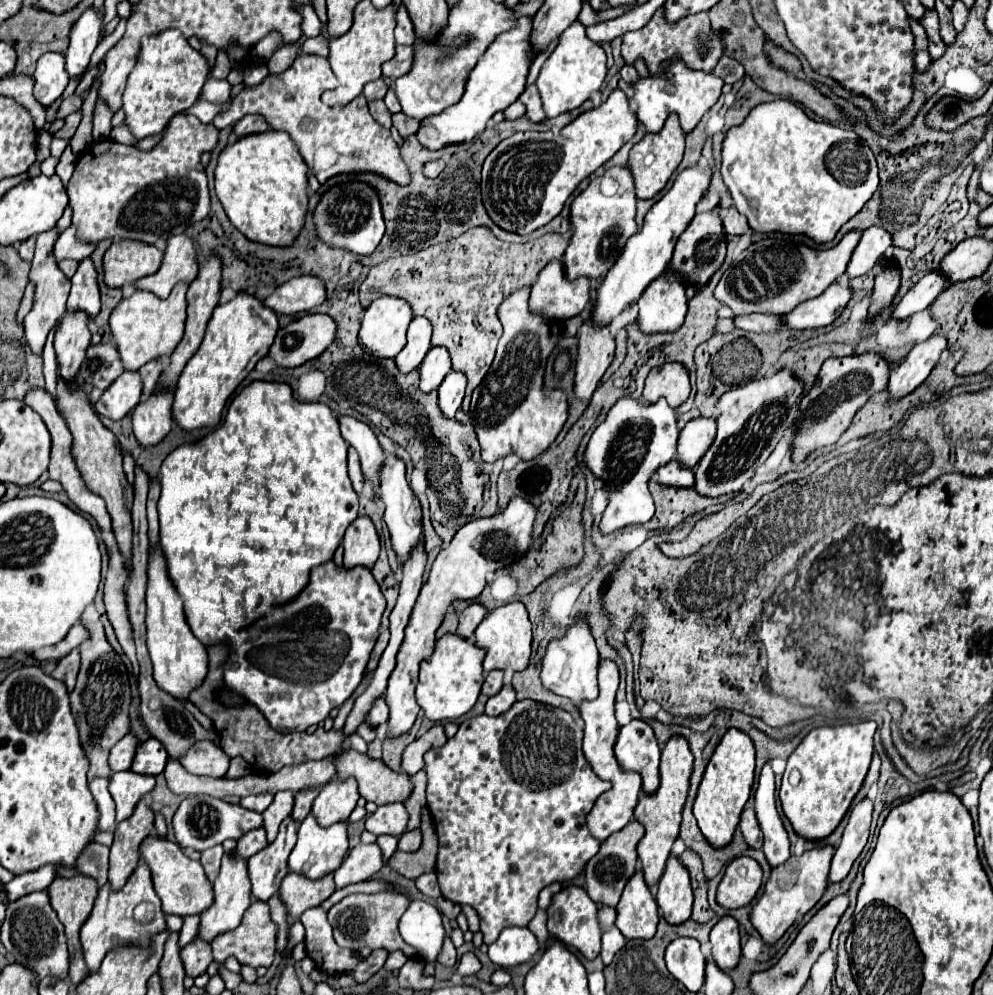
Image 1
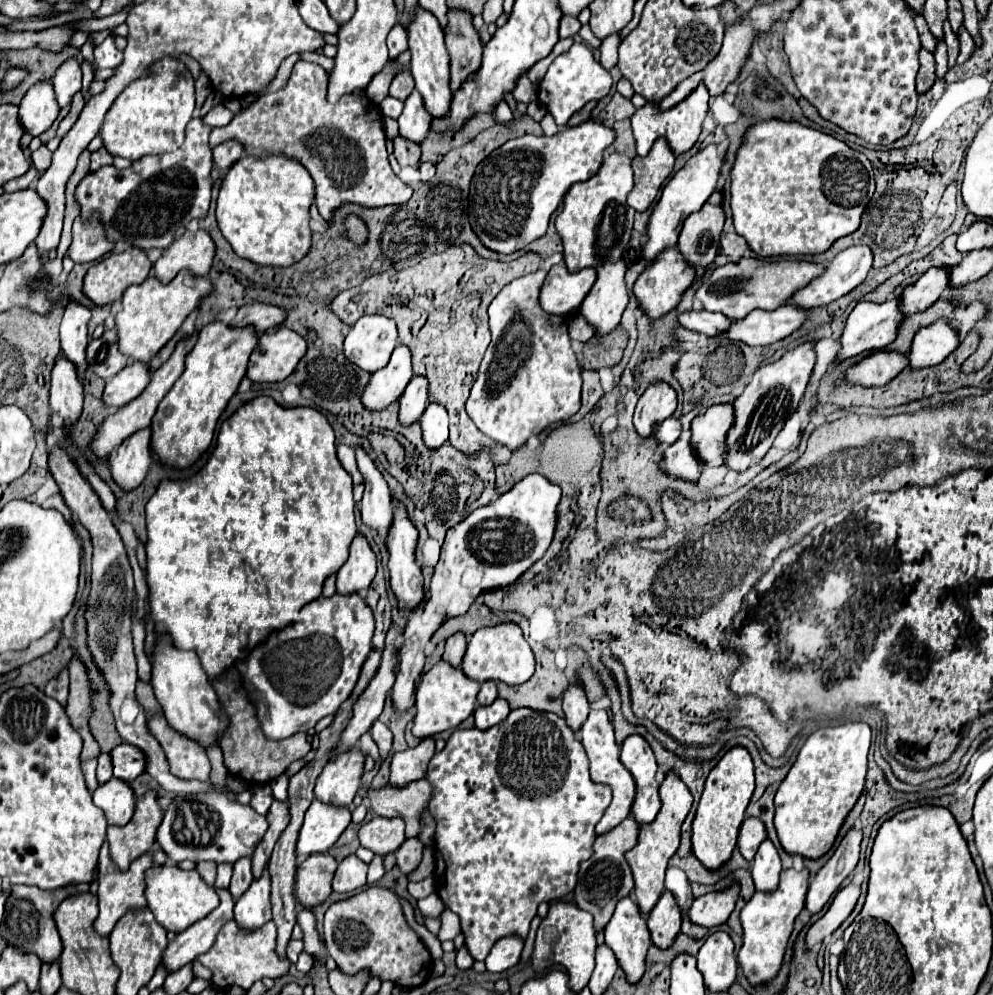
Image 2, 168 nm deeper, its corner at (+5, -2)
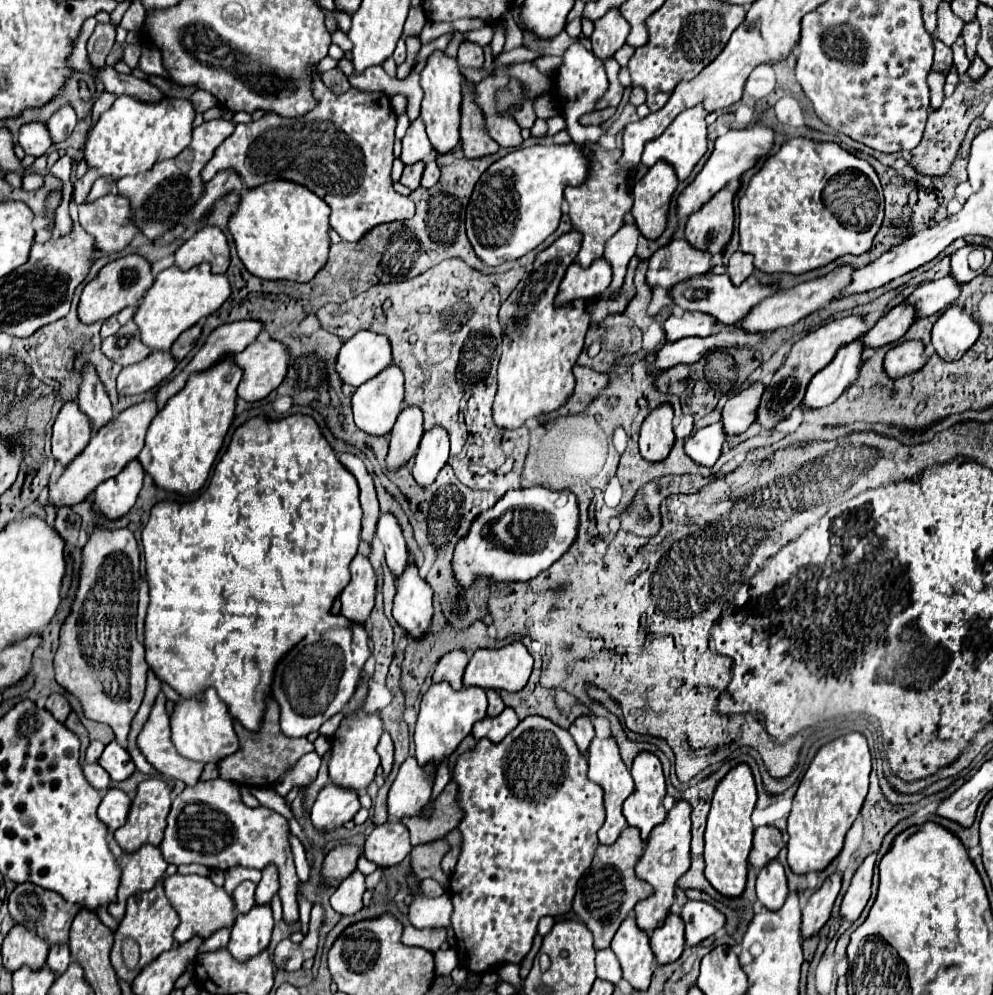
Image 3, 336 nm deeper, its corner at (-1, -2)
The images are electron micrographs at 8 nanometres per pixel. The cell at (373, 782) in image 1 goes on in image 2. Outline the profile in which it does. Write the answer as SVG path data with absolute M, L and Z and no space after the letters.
M427 779L413 781L405 787L383 785L379 789L367 787L363 791L375 815L401 817L407 825L407 837L415 837L419 833L419 815L427 807L427 799L431 797L431 785L427 783Z

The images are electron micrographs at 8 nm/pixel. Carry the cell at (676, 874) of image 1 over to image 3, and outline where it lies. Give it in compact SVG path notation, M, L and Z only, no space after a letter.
M671 913L669 919L651 933L651 949L655 953L655 961L659 965L673 963L681 957L685 947L685 937L681 931L681 917Z

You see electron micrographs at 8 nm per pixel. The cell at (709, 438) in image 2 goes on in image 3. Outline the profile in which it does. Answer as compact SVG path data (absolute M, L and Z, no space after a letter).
M761 381L753 383L751 387L743 389L741 393L733 395L725 407L723 407L723 423L729 431L729 437L747 431L747 427L757 419L757 407L761 401L761 395L765 391L765 385Z

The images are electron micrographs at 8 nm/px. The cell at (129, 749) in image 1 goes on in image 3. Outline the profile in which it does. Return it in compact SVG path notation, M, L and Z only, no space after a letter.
M91 763L91 765L83 765L83 775L87 779L87 783L91 787L95 787L97 791L105 791L109 787L109 775L105 775L105 769L99 763Z

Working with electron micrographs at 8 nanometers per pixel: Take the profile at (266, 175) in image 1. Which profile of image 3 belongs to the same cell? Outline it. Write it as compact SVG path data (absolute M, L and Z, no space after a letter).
M273 181L247 191L229 221L237 255L245 269L267 281L307 283L327 263L329 255L329 205L297 183Z

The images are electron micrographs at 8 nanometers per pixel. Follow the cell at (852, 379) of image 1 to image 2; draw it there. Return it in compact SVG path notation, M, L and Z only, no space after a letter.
M879 349L879 351L873 351L871 355L863 357L859 363L847 367L845 379L851 385L879 387L879 385L887 385L905 367L907 367L905 355Z

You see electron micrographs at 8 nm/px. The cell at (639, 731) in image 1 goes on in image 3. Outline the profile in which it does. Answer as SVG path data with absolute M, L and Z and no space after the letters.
M639 753L633 761L631 775L635 781L635 793L623 803L623 815L627 825L637 827L641 839L647 841L653 827L667 819L667 811L661 803L665 797L661 761L653 753Z

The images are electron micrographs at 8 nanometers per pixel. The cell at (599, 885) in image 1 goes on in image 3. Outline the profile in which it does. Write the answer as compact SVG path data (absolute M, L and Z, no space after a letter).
M627 827L613 845L597 847L589 871L581 877L577 885L577 893L573 899L573 911L579 917L579 921L583 921L593 933L595 937L593 945L597 951L611 945L613 935L617 933L619 925L629 915L629 911L633 911L635 903L653 893L653 889L645 881L637 879L633 871L641 855L643 855L641 837L635 831L635 827Z

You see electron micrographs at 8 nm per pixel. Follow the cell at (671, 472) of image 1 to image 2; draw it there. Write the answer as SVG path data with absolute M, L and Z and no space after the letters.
M685 431L673 445L669 445L663 453L663 469L665 475L673 479L683 479L695 483L701 475L701 463L691 451L689 433Z

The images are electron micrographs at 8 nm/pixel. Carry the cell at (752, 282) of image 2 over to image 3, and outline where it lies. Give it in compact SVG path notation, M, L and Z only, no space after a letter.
M701 275L701 277L691 277L691 279L685 279L677 285L673 285L669 295L671 295L673 303L685 311L701 311L701 313L715 317L721 323L735 323L737 319L741 319L741 315L749 313L749 307L753 307L753 303L759 303L761 299L765 299L765 295L771 295L775 291L777 291L777 287L759 285L753 277L749 277L745 283L741 283L741 287L733 287L733 283L729 283L727 275L711 275L711 277Z

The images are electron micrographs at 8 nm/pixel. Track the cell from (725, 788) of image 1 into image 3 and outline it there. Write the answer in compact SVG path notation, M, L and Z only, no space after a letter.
M737 765L733 771L729 771L725 779L719 783L711 801L711 811L705 829L705 863L707 863L705 877L723 897L729 899L737 899L745 891L749 869L747 855L751 851L755 831L751 823L755 801L757 801L755 781L747 765Z

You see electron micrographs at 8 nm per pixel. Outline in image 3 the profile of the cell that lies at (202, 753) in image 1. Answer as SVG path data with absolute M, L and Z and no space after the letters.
M159 693L149 713L147 723L143 725L137 737L137 747L161 775L181 779L185 785L195 785L199 781L203 765L185 759L175 749L171 741L169 715L165 711L165 701L167 701L165 695Z

